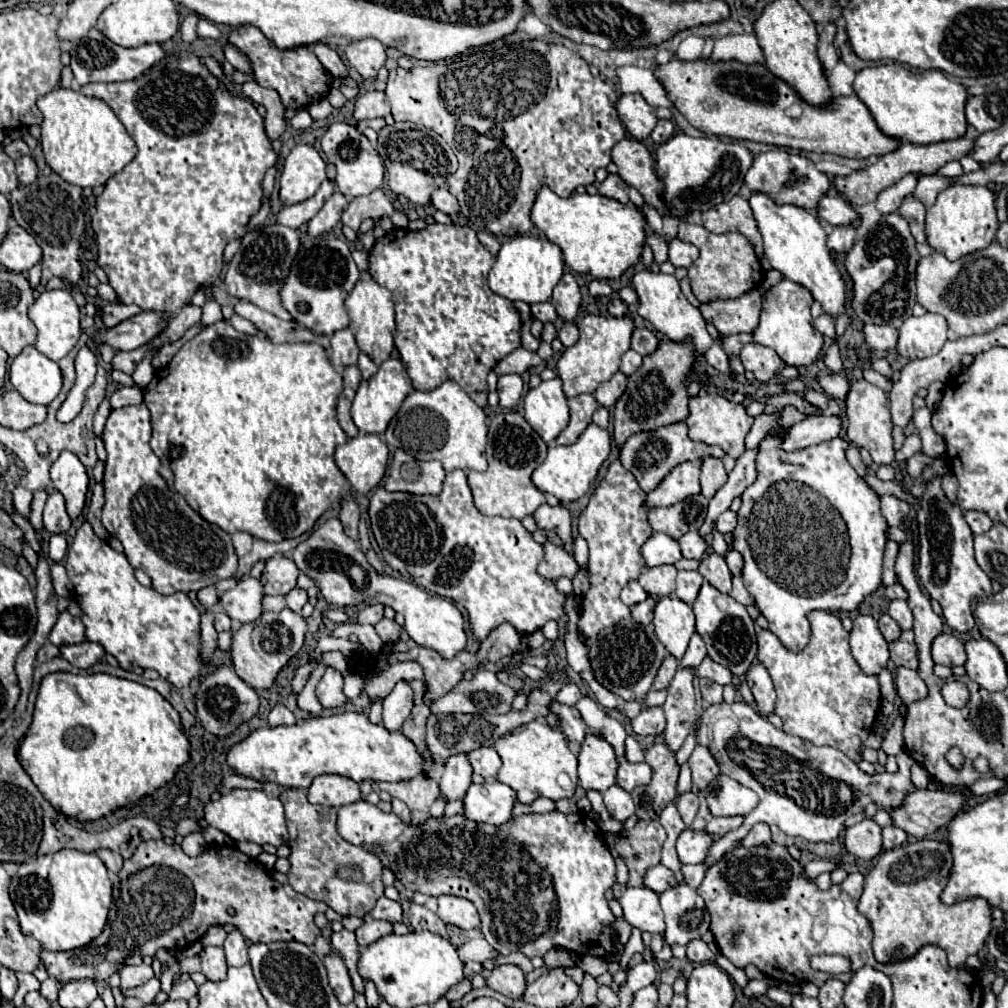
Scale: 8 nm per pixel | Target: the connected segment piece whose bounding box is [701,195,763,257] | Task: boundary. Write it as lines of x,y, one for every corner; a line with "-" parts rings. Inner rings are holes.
735,195
731,201
717,205
715,209
705,211
703,215
703,227
709,229
711,233
729,233
729,231
737,231
741,235
745,235
751,245
755,247
755,253
759,257
763,257
763,245
761,245
761,233
757,231
757,223
753,219
751,207
747,203
745,197

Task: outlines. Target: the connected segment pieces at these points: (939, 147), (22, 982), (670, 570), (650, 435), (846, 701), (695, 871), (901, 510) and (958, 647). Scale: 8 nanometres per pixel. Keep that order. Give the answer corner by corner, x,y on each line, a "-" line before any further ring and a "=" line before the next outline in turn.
963,135
959,139
953,139
953,141
941,141
941,143
931,143
931,145
915,145
915,143
899,143
899,147
887,155
881,155
875,163
867,165
865,169
859,169
859,171
853,171
849,175
839,175
833,179
833,185
835,189
847,199
851,201
855,211
860,216
860,224
857,228
856,240
861,239
871,231
875,229
877,223
881,220
883,215
877,210
875,202
877,195
895,185
901,177
905,177
907,173
917,173
917,175
931,175
935,173
937,169
941,169
945,163
949,161
959,161
961,157
969,155
971,149
975,145
975,137
969,137
969,135
=
17,973
17,979
19,979
19,989
15,993
15,997
11,999
17,1007
23,1005
23,997
29,993
29,991
37,991
39,989
39,981
35,979
33,973
=
659,565
651,569
643,569
639,577
639,585
651,597
659,599
675,591
675,575
677,575
677,569
673,565
=
675,423
675,425
667,425
667,427
659,427
655,431
647,431
647,433
637,433
633,435
621,449
621,463
627,471
631,471
639,483
639,487
649,493
653,491
663,477
677,467
679,463
685,461
697,461
703,459
707,455
715,455
715,457
724,457
723,449
719,447
711,447
711,445
703,445
703,443
695,443
689,439
687,435
687,425
685,423
=
809,613
811,641
801,653
791,653
767,629
759,631
757,659
769,671
777,691
775,713
783,721
783,731
803,737
813,745
829,745
857,759
857,747
867,739
879,713
879,681
865,675
849,651
849,633
835,613
=
699,863
699,865
683,865
685,883
687,883
689,887
697,889
699,883
703,881
703,877
705,877
705,871
707,871
707,867
705,867
703,863
=
891,495
881,497
881,513
889,523
889,527
901,527
903,517
909,513
909,507
907,501
901,501
897,497
891,497
=
941,633
939,637
935,637
931,653
933,653
933,661
939,665
947,665
947,667
965,665
963,643
955,635

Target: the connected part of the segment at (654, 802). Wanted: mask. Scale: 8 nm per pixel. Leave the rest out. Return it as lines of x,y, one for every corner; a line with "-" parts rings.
655,743
645,749
645,761
653,769
653,779
649,785
641,785
631,791
635,801
635,815
639,819
659,819
661,811
675,801
679,765
675,753
671,753
663,743

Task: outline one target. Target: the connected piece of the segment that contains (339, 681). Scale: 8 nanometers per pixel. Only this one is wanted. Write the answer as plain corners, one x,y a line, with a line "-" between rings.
327,667
323,679
317,685
317,699
325,709
341,707
349,701
343,693
343,675
337,669

